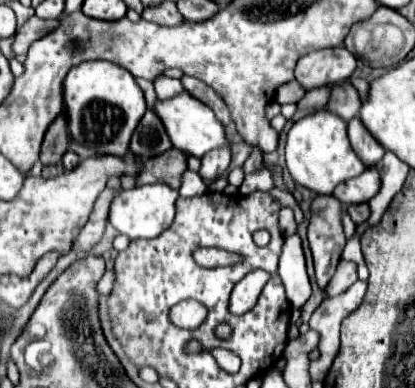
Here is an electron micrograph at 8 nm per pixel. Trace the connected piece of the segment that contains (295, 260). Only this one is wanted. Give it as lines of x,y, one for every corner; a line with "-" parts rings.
298,233
286,237
282,257
280,257
278,275
284,283
286,297
288,297
290,305
294,309
300,309
308,301
312,287
310,287
310,281
308,281
302,241
300,241

